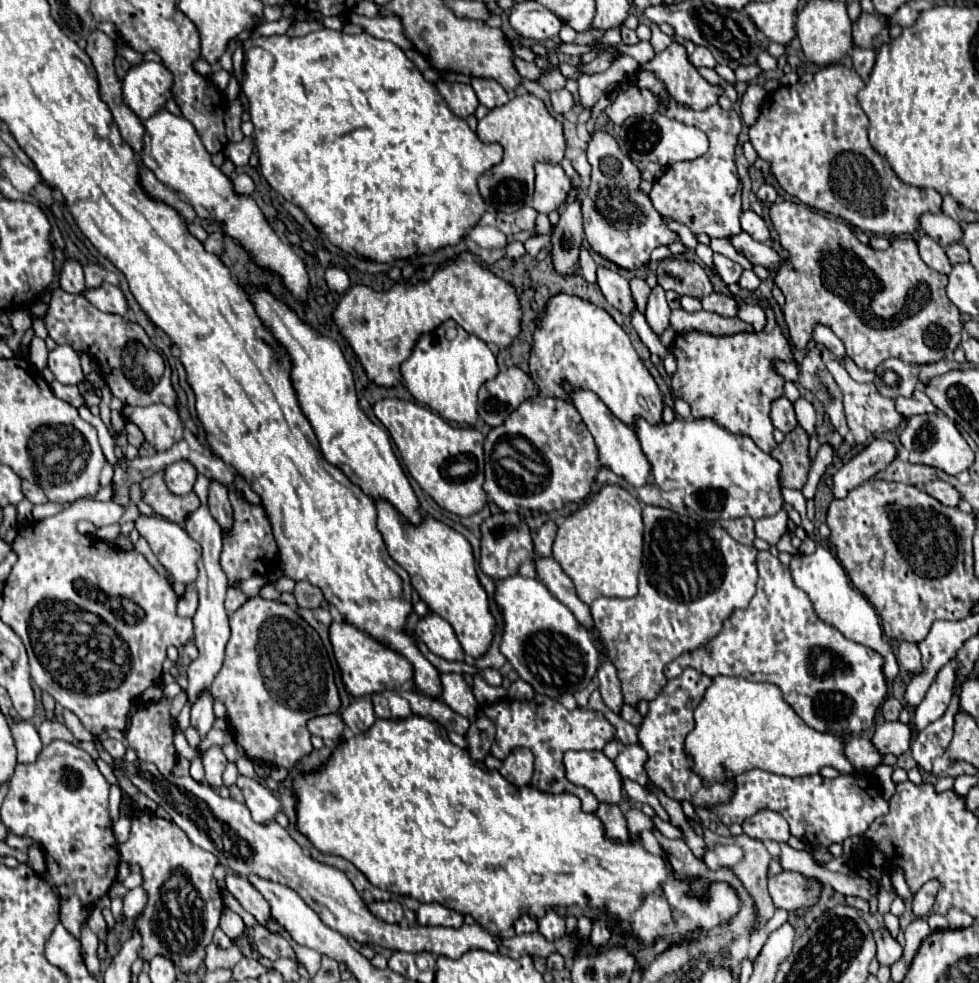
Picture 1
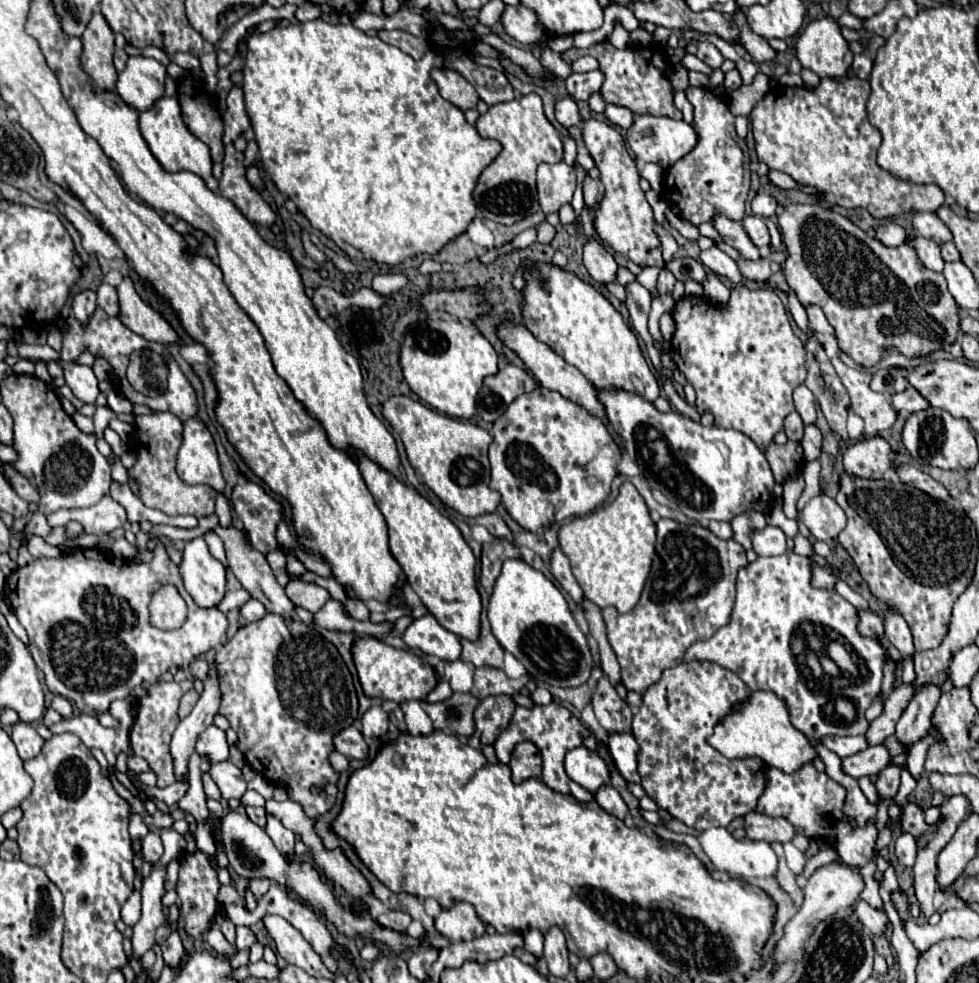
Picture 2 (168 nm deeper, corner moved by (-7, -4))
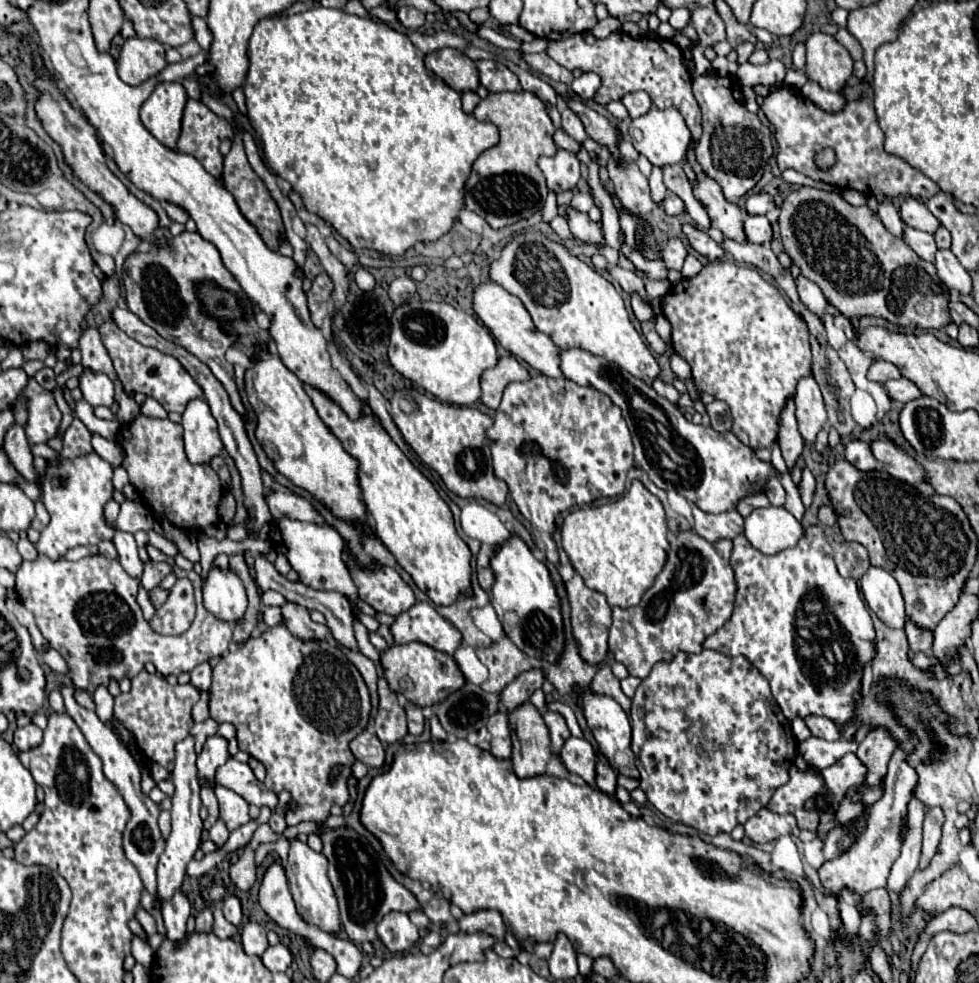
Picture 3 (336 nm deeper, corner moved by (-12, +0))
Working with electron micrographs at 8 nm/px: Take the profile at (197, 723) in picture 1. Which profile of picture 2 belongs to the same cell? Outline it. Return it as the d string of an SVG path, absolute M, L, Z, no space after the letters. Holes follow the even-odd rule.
M215 725L205 729L197 739L197 753L201 757L207 757L211 763L225 761L227 755L229 755L229 747L227 747L227 741L225 741L225 731L217 729Z

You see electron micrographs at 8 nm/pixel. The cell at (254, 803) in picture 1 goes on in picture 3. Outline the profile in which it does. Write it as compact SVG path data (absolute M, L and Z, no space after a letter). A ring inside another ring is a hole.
M296 837L290 839L290 853L288 853L288 861L286 861L286 877L288 877L288 883L290 883L290 891L292 891L296 909L306 923L318 925L322 931L336 933L340 929L340 915L338 915L336 895L334 895L334 889L328 881L326 869L328 869L328 861L324 859L324 855L312 851L306 843L298 841Z

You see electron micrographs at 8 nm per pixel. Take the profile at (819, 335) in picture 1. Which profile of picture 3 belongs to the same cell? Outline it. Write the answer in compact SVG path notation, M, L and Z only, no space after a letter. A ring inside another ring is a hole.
M800 277L796 285L798 285L798 295L800 295L802 303L804 303L814 315L818 315L820 319L824 319L824 313L826 313L826 309L828 309L828 301L824 299L822 291L820 291L812 281L808 281L806 277Z

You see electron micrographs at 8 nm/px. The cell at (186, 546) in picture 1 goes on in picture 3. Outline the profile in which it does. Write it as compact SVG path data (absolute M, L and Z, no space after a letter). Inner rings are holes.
M212 565L202 585L204 607L222 621L236 623L246 611L246 591L240 577L230 569Z

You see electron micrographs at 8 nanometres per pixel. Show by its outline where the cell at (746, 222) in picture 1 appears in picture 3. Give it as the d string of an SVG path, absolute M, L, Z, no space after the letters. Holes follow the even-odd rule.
M748 215L744 221L744 231L750 243L772 241L772 225L764 215Z

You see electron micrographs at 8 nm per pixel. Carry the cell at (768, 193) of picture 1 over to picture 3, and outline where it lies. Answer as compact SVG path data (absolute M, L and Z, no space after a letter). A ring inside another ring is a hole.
M764 191L750 195L746 201L746 209L750 215L766 215L770 209L774 209L774 199Z

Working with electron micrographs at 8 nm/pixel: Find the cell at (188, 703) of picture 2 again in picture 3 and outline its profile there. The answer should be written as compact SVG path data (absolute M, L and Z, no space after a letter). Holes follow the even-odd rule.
M202 693L202 699L194 705L194 721L204 721L208 717L208 695Z

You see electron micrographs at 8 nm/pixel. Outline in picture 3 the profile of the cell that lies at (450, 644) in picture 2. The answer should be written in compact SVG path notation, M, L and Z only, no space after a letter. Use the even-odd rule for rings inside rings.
M416 603L408 611L400 613L390 631L396 645L420 641L448 655L452 655L462 645L460 631L430 603Z

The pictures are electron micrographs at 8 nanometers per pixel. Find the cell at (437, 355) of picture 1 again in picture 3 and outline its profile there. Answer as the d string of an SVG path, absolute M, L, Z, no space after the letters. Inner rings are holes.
M408 301L392 315L388 357L394 369L436 399L470 407L480 399L480 375L498 363L496 341L472 315L448 303Z

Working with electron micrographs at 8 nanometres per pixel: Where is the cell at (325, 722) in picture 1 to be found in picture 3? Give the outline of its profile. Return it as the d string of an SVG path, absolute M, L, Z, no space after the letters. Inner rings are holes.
M368 731L356 735L350 741L350 751L354 753L354 757L362 763L366 763L368 767L382 767L384 765L384 747L378 741L376 735L370 735Z

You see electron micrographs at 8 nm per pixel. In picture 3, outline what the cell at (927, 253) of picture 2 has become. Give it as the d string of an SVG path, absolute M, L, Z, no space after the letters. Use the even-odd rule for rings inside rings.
M906 227L904 229L904 241L916 251L918 257L922 257L924 261L930 261L934 263L936 261L936 241L930 233L926 231L918 231L918 229L912 229L912 227Z

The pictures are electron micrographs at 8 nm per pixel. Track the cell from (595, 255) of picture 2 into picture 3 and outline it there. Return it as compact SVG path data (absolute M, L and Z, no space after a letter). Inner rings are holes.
M570 211L568 213L568 225L570 231L576 239L584 241L584 243L592 243L602 247L604 245L604 235L598 223L590 221L590 217L586 213L578 213L578 211Z

